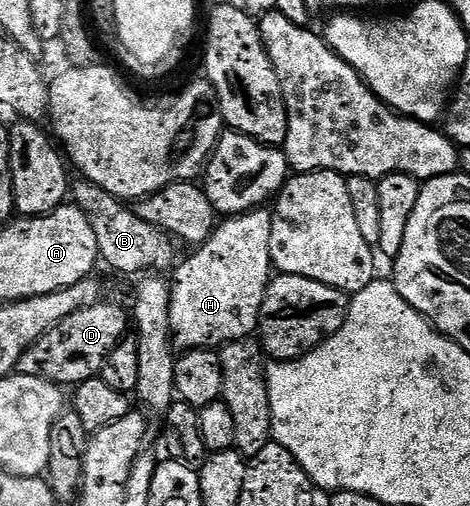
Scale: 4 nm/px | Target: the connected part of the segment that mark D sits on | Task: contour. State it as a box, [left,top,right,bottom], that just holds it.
[18,300,129,387]

